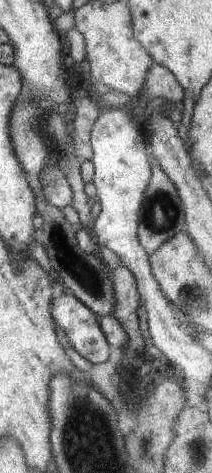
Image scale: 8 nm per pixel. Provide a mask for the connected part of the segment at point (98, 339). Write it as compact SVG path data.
M65 290L51 300L51 316L55 326L65 332L71 347L92 365L107 362L109 344L97 316L72 293Z

